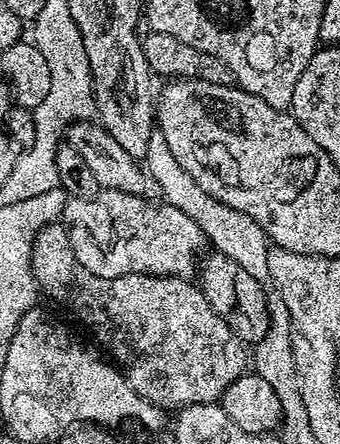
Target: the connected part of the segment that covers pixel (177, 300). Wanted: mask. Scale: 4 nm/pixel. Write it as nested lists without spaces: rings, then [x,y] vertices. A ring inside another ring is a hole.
[[[62,223],[46,224],[37,234],[37,238],[33,242],[33,250],[31,251],[31,269],[35,275],[35,286],[40,293],[43,292],[55,304],[60,304],[67,312],[72,312],[85,327],[91,332],[99,335],[99,340],[103,344],[111,347],[110,359],[114,361],[123,377],[129,382],[129,386],[133,386],[133,390],[137,394],[141,394],[141,398],[145,398],[150,404],[164,410],[182,410],[189,406],[197,406],[198,404],[213,404],[222,401],[225,390],[233,382],[237,382],[239,376],[244,375],[243,368],[243,351],[245,345],[239,337],[233,334],[233,330],[222,320],[219,315],[211,309],[210,302],[205,298],[202,287],[196,286],[194,283],[188,282],[183,278],[174,278],[172,276],[138,276],[137,274],[129,274],[122,276],[116,280],[109,278],[101,278],[97,274],[93,274],[89,270],[85,270],[85,266],[81,266],[81,262],[77,262],[77,254],[73,254],[73,246],[69,242],[69,234],[66,227]]]

